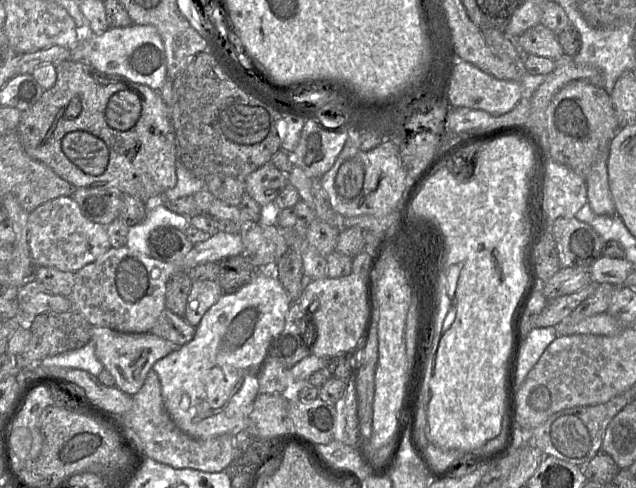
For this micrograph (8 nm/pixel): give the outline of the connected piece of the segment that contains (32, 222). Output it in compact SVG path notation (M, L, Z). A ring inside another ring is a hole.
M61 196L28 214L29 248L34 266L48 266L75 273L110 248L106 226L87 219L71 196Z

